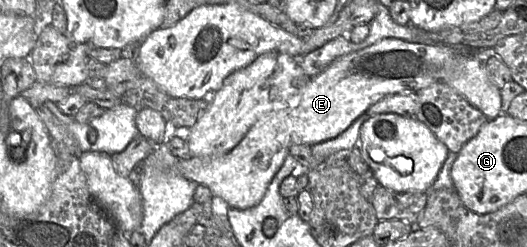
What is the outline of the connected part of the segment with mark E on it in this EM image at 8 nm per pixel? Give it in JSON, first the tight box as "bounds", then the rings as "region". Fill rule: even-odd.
{"bounds":[178,38,456,209],"region":[[[384,38],[378,43],[344,55],[330,64],[320,74],[311,77],[299,98],[290,106],[272,111],[259,119],[230,152],[216,157],[179,159],[178,172],[185,178],[206,185],[214,196],[223,199],[236,209],[248,209],[261,202],[276,173],[282,167],[290,148],[294,145],[313,145],[335,138],[345,131],[370,106],[382,98],[401,93],[417,93],[440,81],[443,68],[456,55],[454,48],[439,43],[415,43],[398,38]]]}

